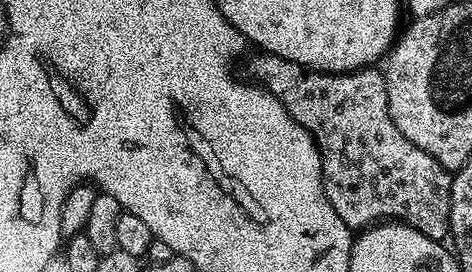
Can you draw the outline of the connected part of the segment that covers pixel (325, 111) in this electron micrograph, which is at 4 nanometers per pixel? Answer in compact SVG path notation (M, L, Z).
M259 51L254 55L256 57L251 61L250 80L262 85L264 89L268 89L279 100L279 104L285 107L285 111L289 111L289 115L293 115L293 119L297 119L297 123L301 123L301 127L305 127L311 133L312 139L315 140L315 146L319 148L319 154L321 155L325 195L329 199L333 211L337 211L337 215L347 224L348 229L359 231L372 223L378 222L380 219L394 219L412 225L417 231L421 231L421 235L429 235L429 239L434 241L443 241L450 234L451 220L449 219L449 211L451 210L452 170L441 167L441 163L437 163L437 159L433 159L433 155L421 151L421 147L409 143L409 139L405 139L405 135L401 135L401 131L397 129L397 123L393 123L393 115L389 115L386 76L380 70L378 73L378 68L368 67L358 69L352 73L318 73L316 69L307 69L301 63L286 61L272 53Z

